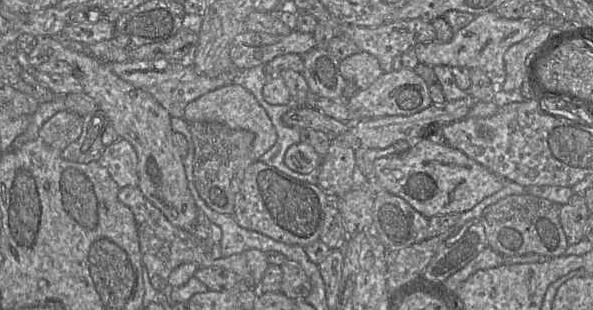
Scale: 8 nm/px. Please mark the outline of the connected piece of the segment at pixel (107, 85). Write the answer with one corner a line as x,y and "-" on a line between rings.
53,36
36,37
32,52
22,58
31,70
47,61
68,63
80,81
83,92
90,96
108,117
120,138
129,141
138,157
138,188
173,225
186,231
197,215
198,207
189,190
184,157
176,147
171,126
171,115
149,93
115,75
107,65
87,51
78,52
64,47

